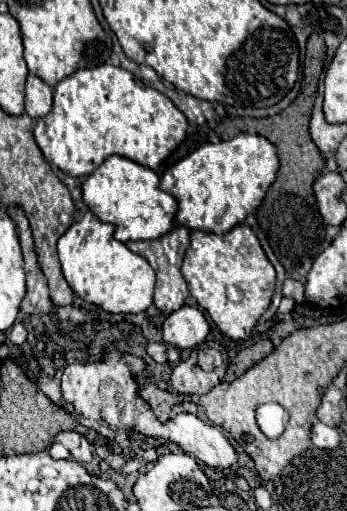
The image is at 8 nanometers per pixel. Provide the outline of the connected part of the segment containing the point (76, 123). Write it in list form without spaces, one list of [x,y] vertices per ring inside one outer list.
[[[98,65],[94,69],[80,69],[56,85],[54,107],[46,117],[38,119],[34,137],[50,165],[72,177],[86,177],[110,155],[122,155],[144,167],[158,169],[158,165],[184,141],[186,129],[188,121],[184,113],[166,95],[152,87],[140,85],[134,81],[132,73],[122,67]]]

